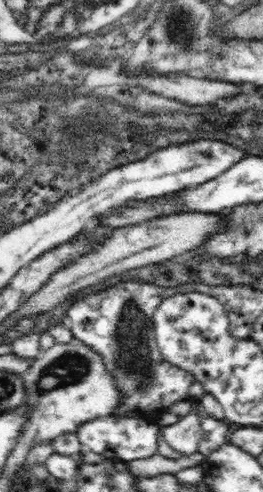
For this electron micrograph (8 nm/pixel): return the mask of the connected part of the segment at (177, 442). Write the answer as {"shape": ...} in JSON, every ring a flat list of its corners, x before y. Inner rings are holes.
{"shape":[[191,401,190,413,180,417,171,425,159,426,161,437,180,454,190,456,198,452,199,440,203,438,202,425,200,425,200,415,198,415,199,401]]}

